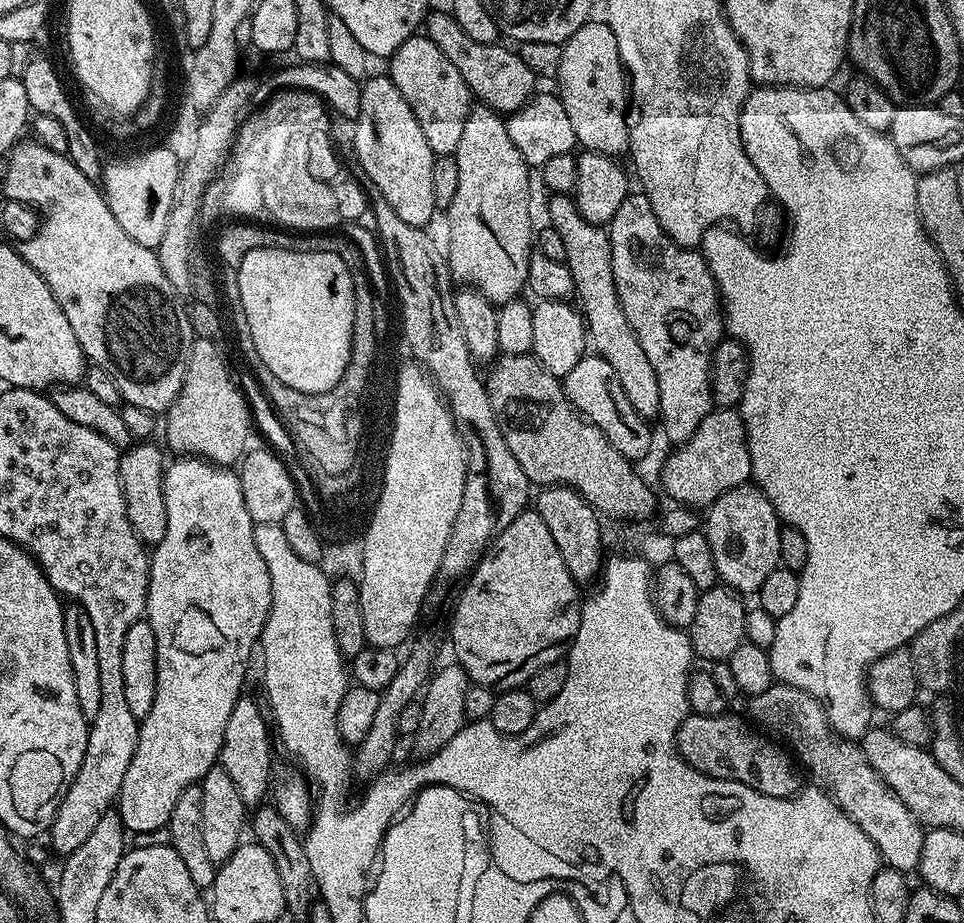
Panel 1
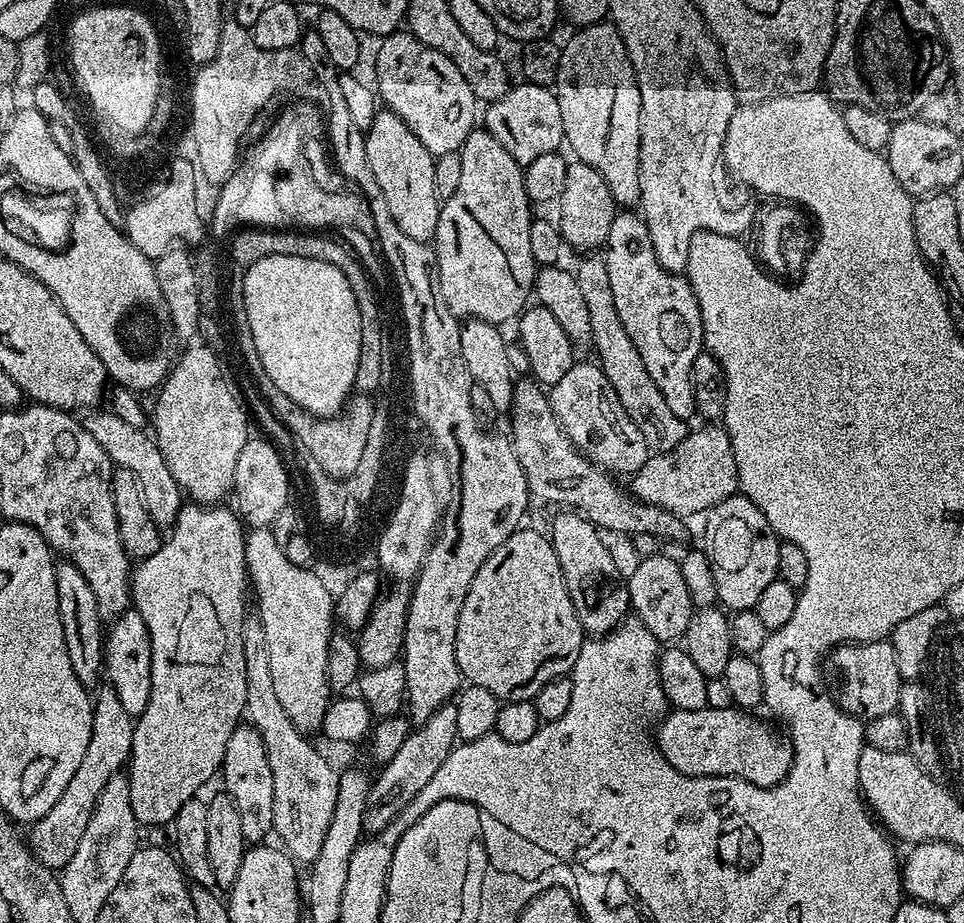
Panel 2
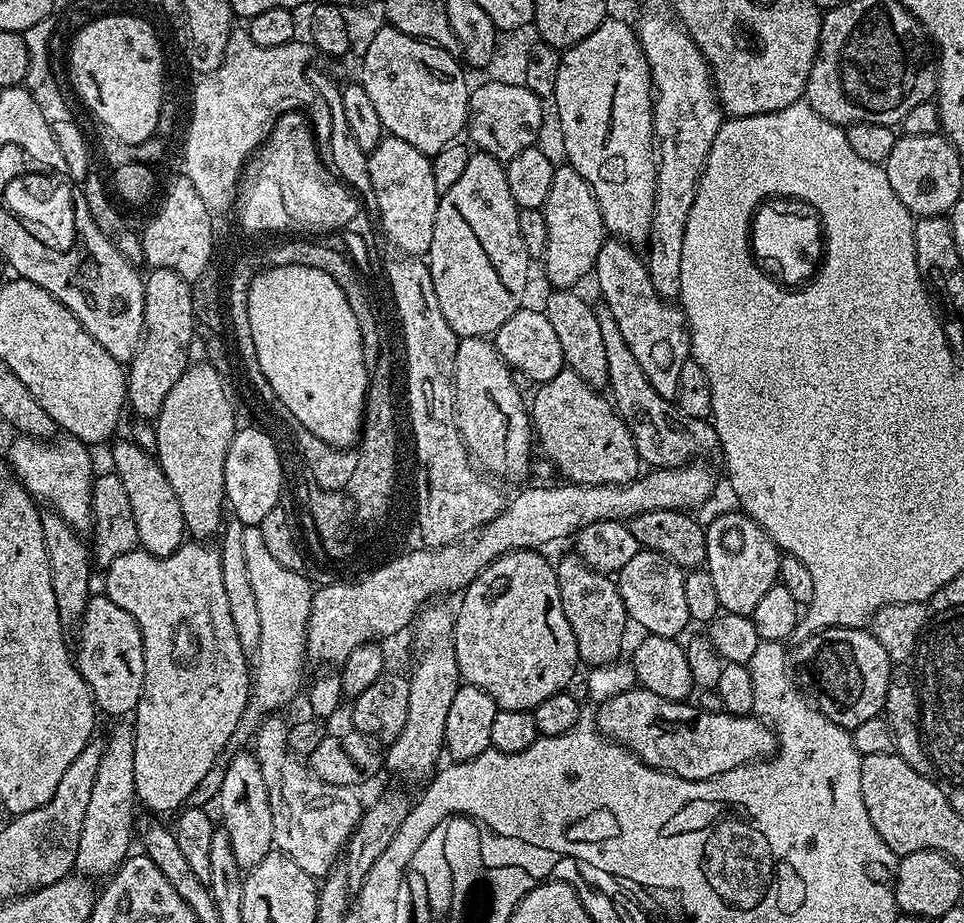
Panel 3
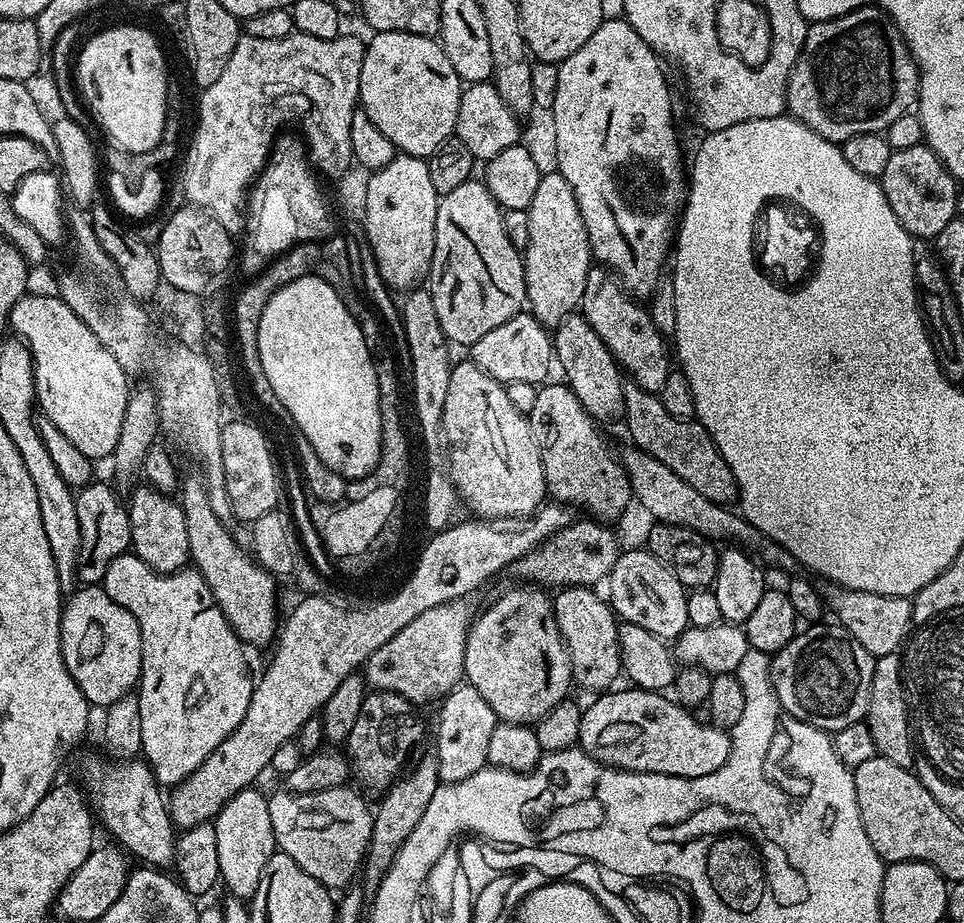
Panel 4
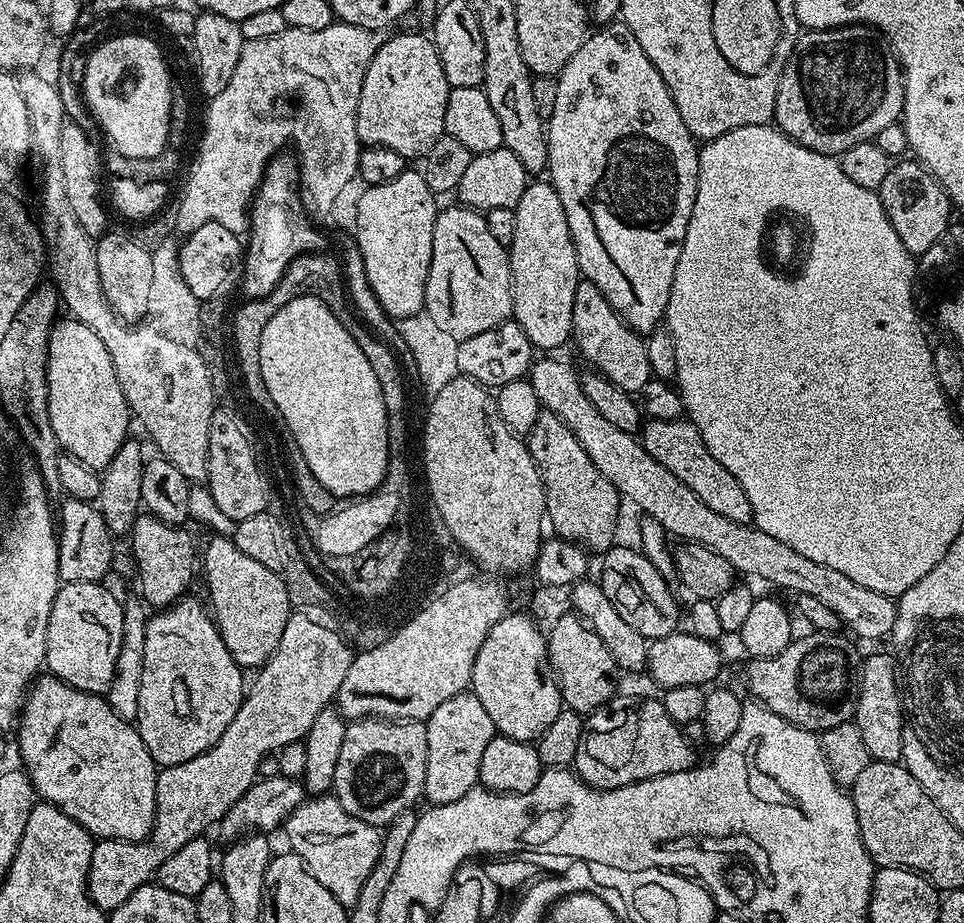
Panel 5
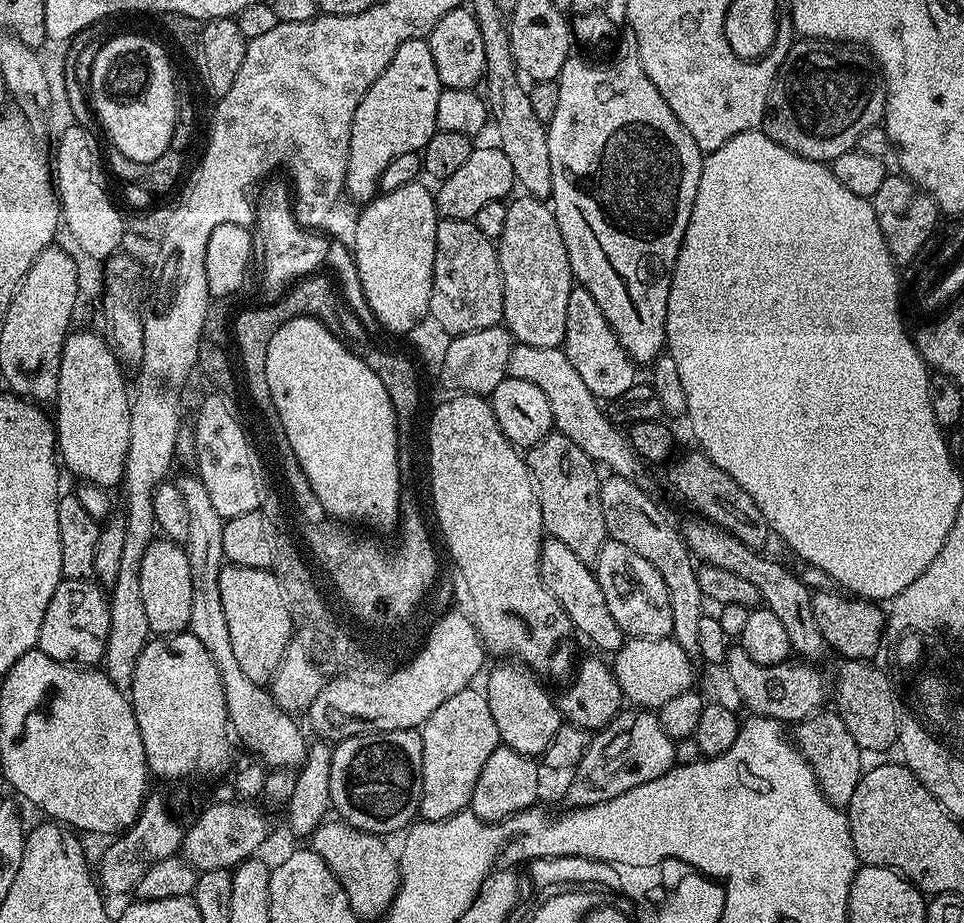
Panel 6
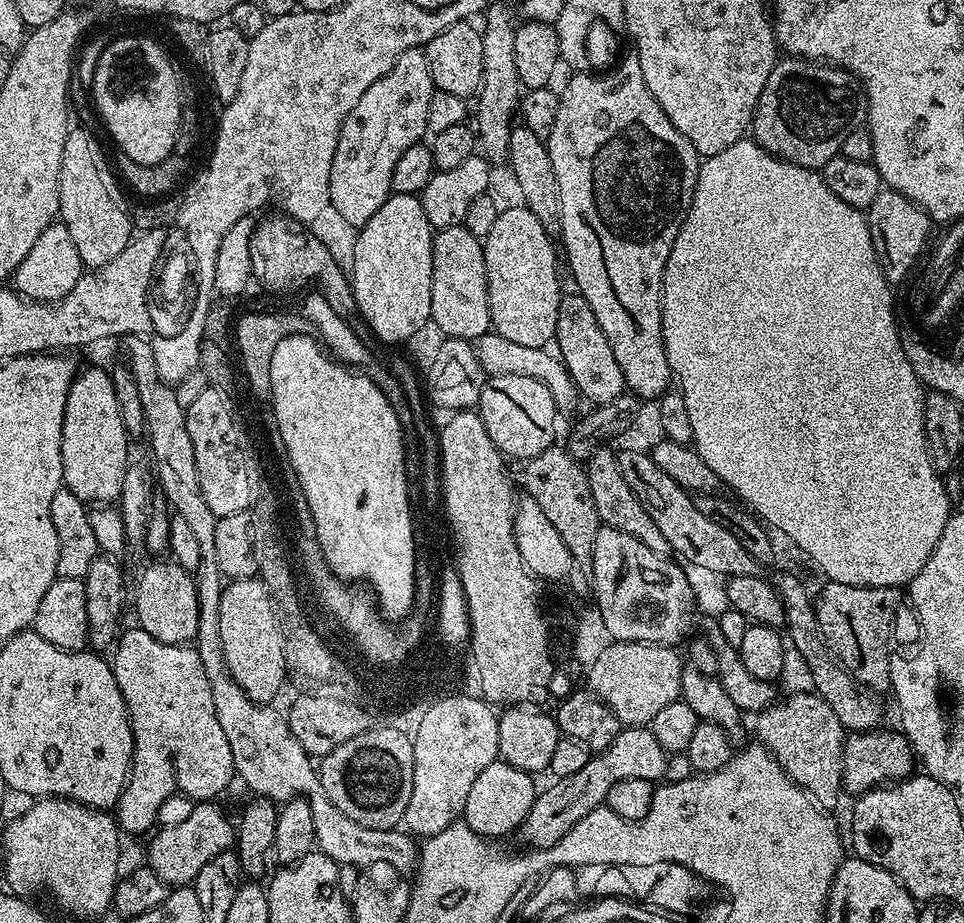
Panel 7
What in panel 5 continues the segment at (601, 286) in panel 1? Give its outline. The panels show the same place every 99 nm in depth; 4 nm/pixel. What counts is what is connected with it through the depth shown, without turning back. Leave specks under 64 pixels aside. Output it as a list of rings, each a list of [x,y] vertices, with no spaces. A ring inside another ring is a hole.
[[[649,419],[642,428],[642,443],[654,462],[662,462],[662,466],[666,466],[674,478],[686,482],[686,486],[690,486],[690,490],[694,490],[694,494],[698,494],[698,498],[710,506],[710,510],[730,518],[730,522],[752,524],[753,508],[750,506],[750,498],[746,498],[746,490],[738,486],[738,478],[731,467],[718,462],[718,458],[710,454],[706,442],[702,442],[702,434],[698,434],[691,420]]]

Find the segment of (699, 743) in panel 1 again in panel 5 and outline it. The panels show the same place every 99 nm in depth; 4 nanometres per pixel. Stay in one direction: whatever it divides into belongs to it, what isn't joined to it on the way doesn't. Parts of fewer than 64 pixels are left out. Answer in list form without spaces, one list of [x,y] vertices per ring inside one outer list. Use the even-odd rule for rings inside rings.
[[[617,694],[597,712],[587,713],[584,737],[578,742],[574,771],[592,788],[621,788],[693,767],[685,729],[666,714],[663,699]]]

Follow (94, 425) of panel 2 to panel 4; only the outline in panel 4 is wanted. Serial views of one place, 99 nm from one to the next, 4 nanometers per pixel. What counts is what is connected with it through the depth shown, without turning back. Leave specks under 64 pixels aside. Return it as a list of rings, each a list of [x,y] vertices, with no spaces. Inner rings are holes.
[[[147,486],[136,488],[132,492],[132,501],[127,501],[128,517],[130,518],[130,534],[132,535],[131,551],[142,562],[146,562],[156,572],[179,572],[189,563],[190,534],[186,534],[186,514],[179,503],[163,492]]]

